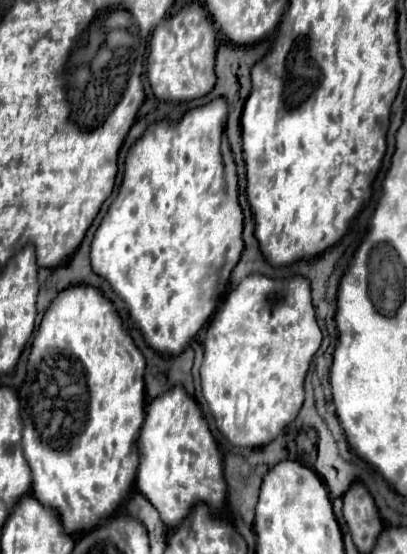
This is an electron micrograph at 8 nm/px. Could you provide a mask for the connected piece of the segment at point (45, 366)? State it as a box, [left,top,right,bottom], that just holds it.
[18,285,144,535]

